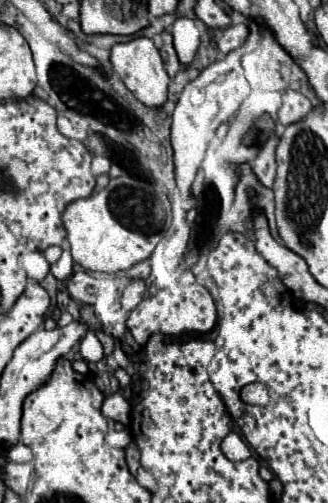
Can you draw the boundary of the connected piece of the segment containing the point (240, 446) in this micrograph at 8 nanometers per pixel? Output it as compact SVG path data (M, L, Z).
M230 432L222 440L222 452L228 460L246 460L252 455L247 443L236 432Z

